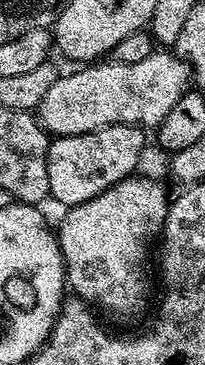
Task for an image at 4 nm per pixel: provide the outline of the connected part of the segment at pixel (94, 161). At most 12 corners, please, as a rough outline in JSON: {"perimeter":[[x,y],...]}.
{"perimeter":[[145,128],[53,138],[48,193],[77,207],[129,178]]}

